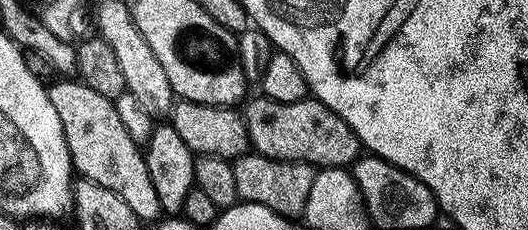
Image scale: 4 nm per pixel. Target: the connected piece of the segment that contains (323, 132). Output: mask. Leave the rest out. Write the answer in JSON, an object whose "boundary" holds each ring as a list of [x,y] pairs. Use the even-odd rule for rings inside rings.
{"boundary":[[[259,94],[257,98],[247,98],[244,103],[244,118],[250,146],[257,154],[269,159],[279,159],[281,163],[308,163],[315,169],[343,166],[342,131],[344,135],[344,124],[341,117],[332,113],[332,109],[328,109],[328,105],[324,105],[320,100],[313,97],[291,103],[272,101],[264,94]]]}

